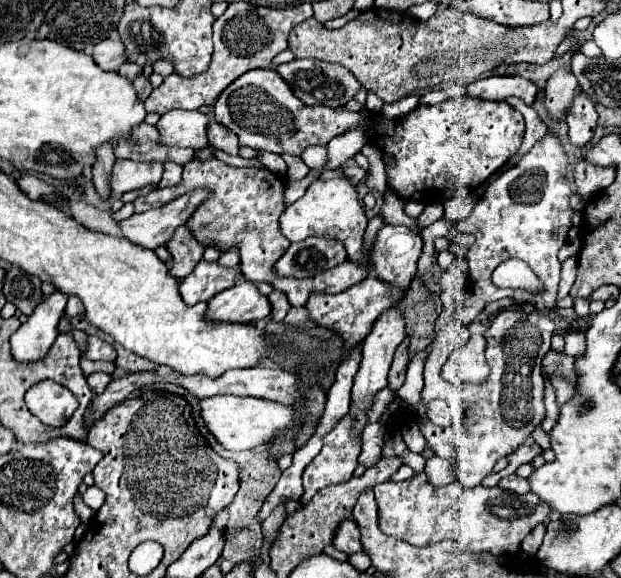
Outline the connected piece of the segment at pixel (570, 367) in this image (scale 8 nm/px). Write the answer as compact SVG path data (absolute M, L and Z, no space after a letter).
M549 349L541 363L543 377L547 377L555 389L557 407L561 409L563 403L573 399L575 395L575 383L577 383L577 371L575 371L575 359L569 355L559 355L555 349Z

